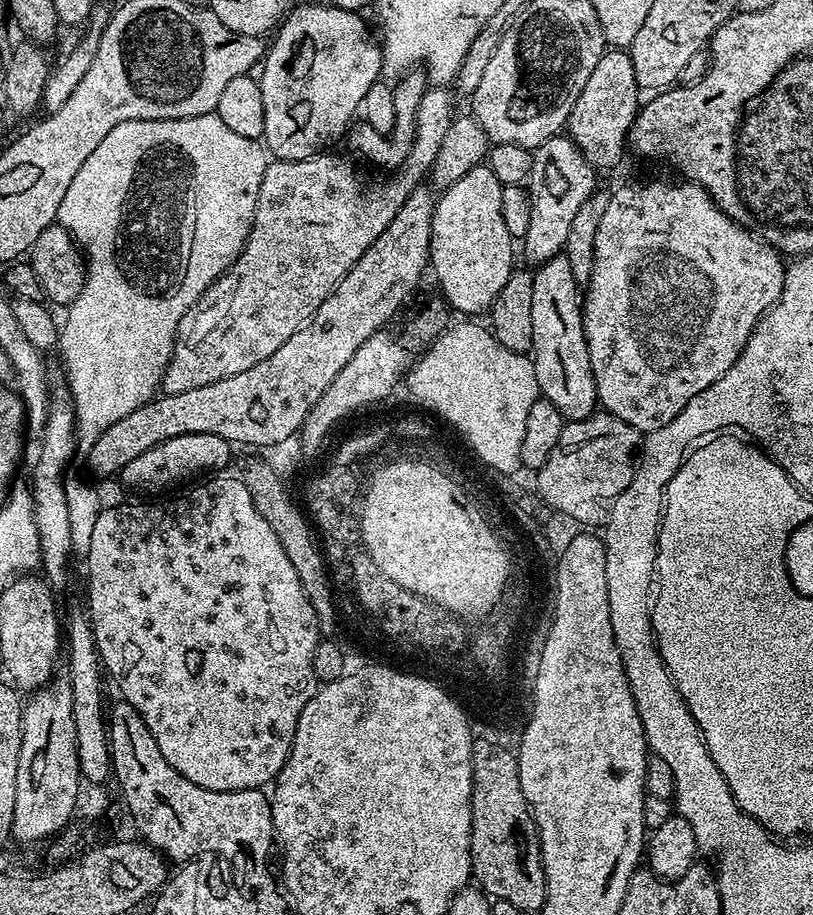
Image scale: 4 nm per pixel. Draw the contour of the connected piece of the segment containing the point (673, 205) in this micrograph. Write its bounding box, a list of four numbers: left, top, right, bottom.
[582,180,785,434]

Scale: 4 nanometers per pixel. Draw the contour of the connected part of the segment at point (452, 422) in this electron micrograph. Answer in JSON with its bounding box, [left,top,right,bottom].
[406,322,541,471]

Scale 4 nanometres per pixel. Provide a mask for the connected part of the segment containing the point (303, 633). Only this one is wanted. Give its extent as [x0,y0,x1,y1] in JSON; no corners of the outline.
[86,474,322,792]

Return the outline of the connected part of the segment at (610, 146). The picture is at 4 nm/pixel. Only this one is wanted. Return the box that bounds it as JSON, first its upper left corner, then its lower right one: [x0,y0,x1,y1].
[566,51,642,168]

